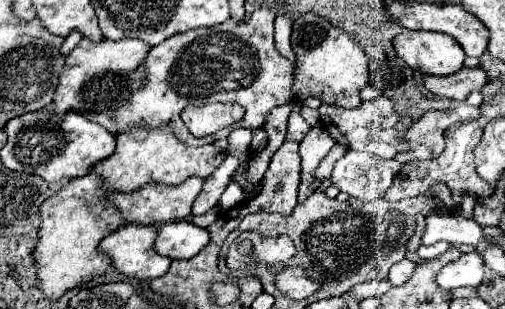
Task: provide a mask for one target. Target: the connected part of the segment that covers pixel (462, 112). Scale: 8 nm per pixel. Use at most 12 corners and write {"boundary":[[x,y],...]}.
{"boundary":[[462,101],[452,109],[428,111],[404,135],[428,145],[438,157],[450,125],[478,119],[478,109]]}

